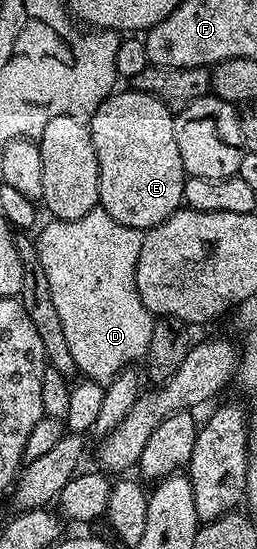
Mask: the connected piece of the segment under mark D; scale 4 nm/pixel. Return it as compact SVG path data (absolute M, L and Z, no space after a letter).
M100 208L87 212L87 216L79 216L79 220L53 220L50 223L50 226L42 228L41 235L36 235L35 241L67 347L74 356L78 371L86 379L108 384L130 364L144 359L151 340L155 318L143 304L135 280L142 231L119 224L119 220Z

